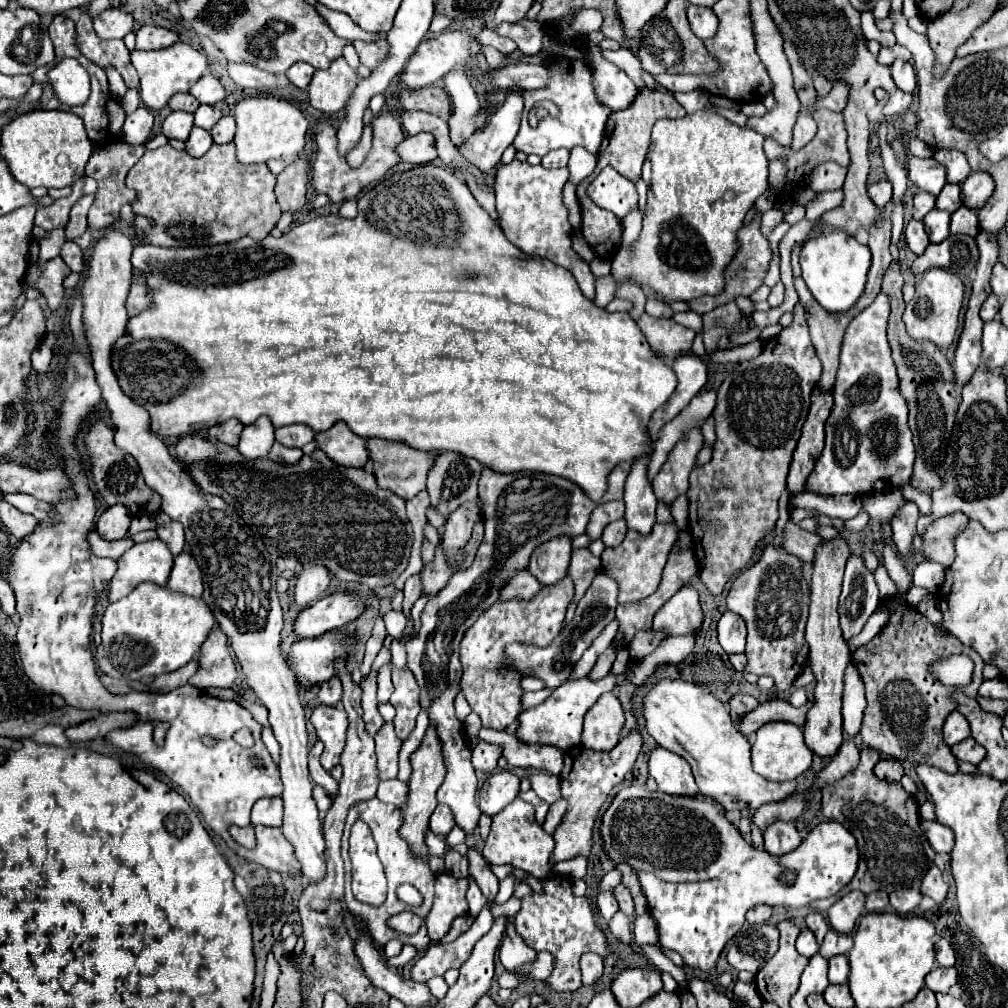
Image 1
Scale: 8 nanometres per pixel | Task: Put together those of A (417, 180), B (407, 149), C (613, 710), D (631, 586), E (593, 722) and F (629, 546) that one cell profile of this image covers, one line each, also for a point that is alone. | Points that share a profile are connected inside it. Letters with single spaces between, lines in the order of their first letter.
A
B
C E
D F

